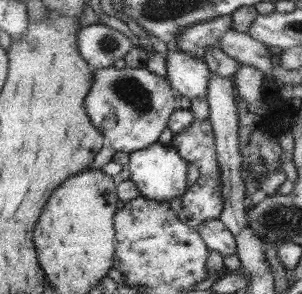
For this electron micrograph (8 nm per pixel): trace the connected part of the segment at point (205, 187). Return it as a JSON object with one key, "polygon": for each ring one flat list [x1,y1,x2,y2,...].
{"polygon":[[195,121,184,131,174,134,170,143,179,154,189,163,196,164,200,170,200,177,183,194,182,207,177,212,178,217,188,226,197,227,208,220,217,219,223,212,223,177,219,170,218,148,215,146,215,135,211,122]]}

